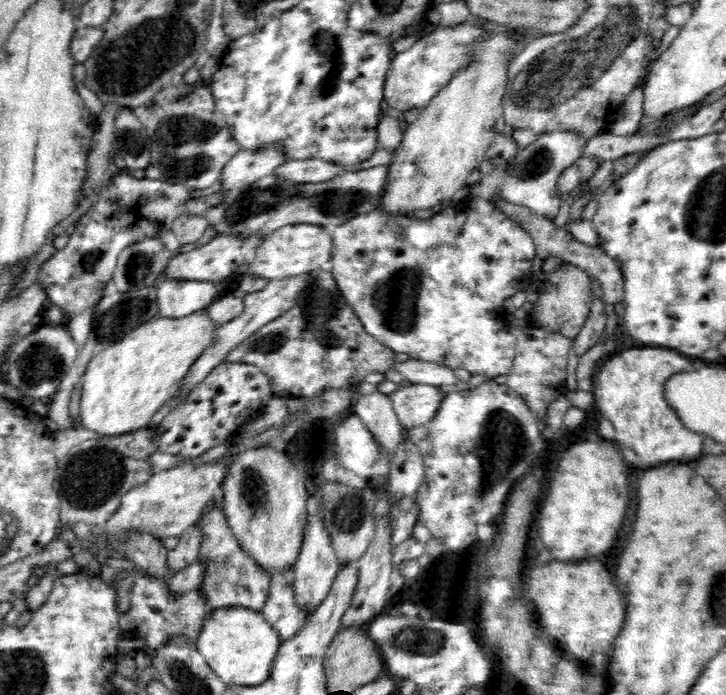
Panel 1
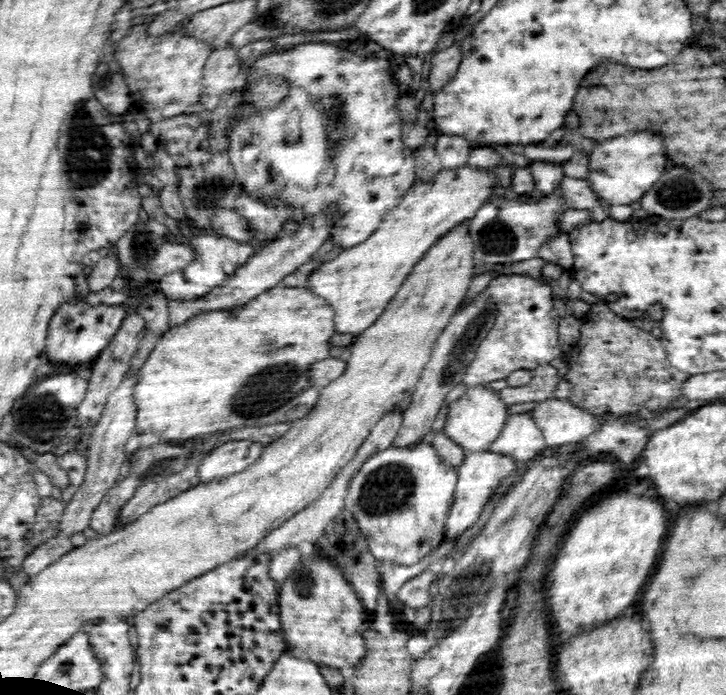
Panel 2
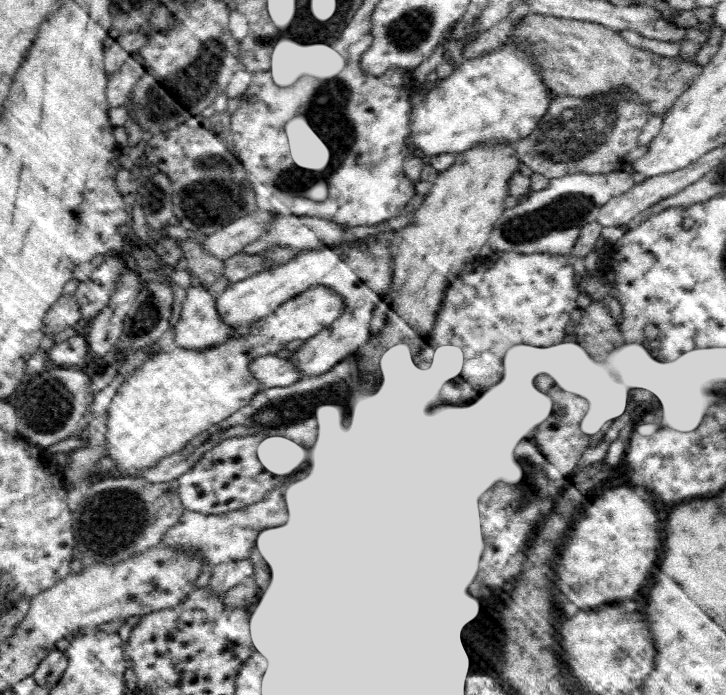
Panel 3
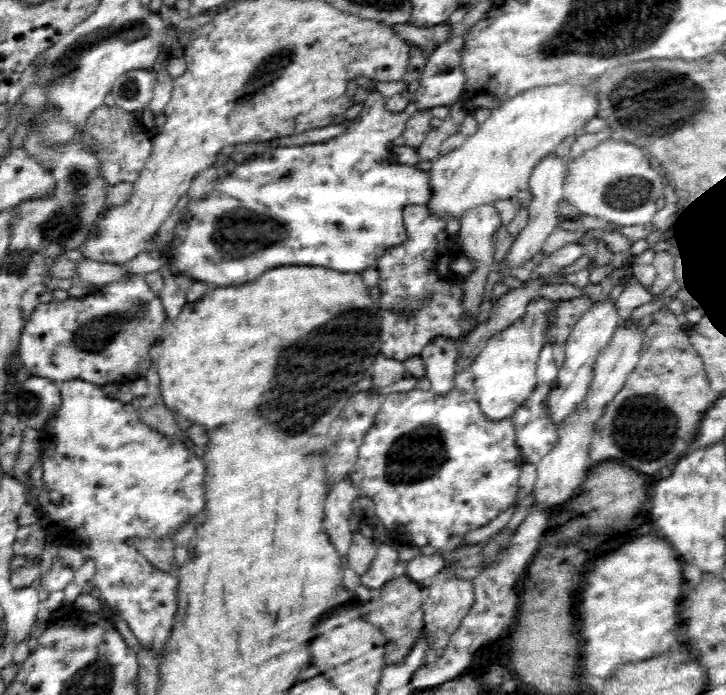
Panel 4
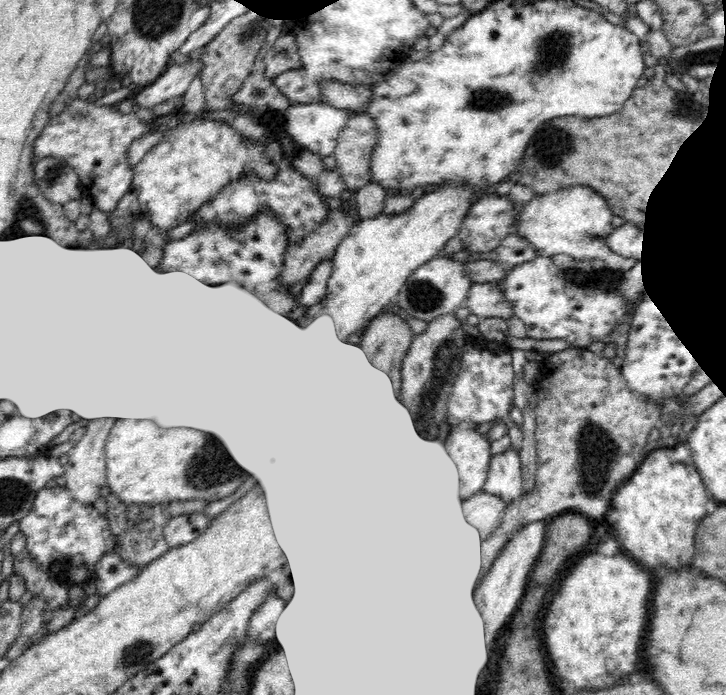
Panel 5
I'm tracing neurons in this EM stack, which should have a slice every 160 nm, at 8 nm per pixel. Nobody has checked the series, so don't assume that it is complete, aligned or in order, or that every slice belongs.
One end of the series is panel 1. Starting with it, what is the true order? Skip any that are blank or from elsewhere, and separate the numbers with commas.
1, 3, 2, 5, 4

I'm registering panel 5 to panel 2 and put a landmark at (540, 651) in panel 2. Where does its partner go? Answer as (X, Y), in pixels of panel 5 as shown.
(535, 690)

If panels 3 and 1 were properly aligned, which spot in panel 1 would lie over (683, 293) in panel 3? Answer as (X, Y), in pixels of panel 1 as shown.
(649, 251)

